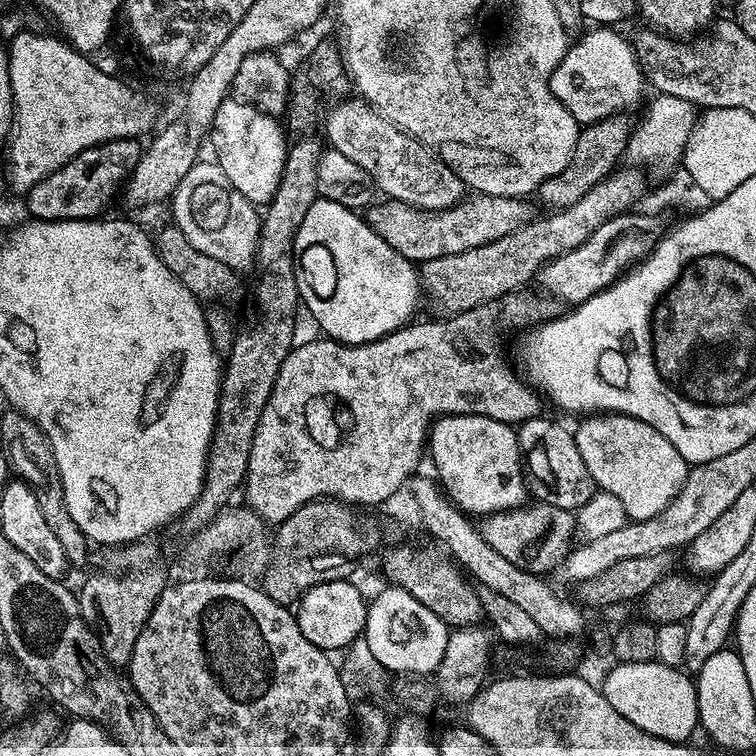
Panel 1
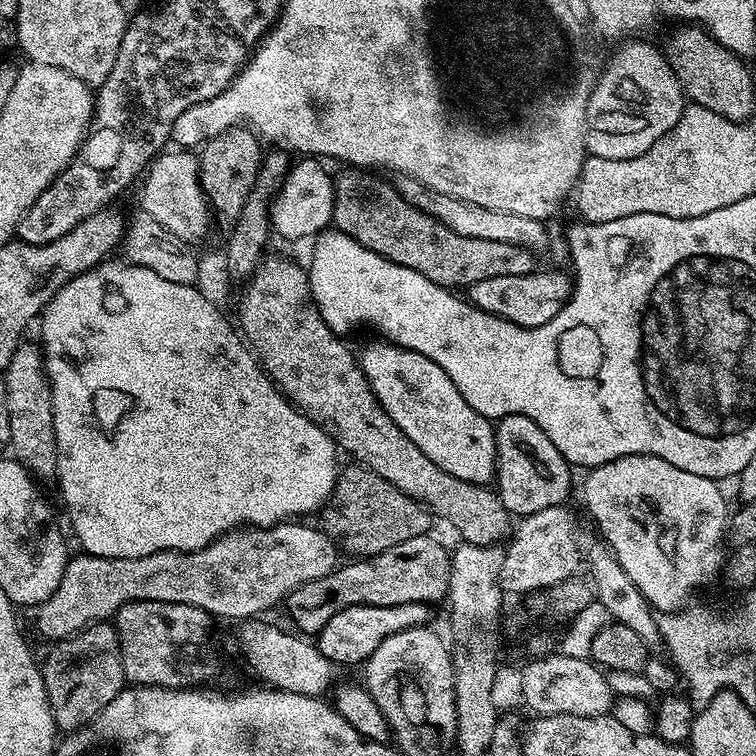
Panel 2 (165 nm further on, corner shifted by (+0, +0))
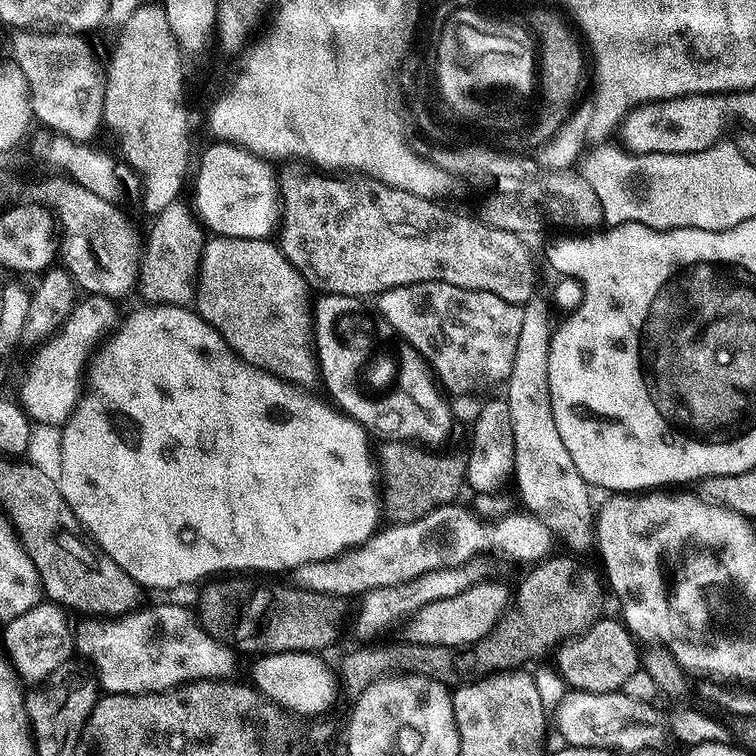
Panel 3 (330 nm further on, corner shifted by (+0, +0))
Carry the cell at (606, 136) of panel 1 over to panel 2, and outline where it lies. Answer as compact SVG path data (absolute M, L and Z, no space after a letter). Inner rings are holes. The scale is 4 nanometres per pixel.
M344 170L334 180L332 193L332 219L335 231L345 232L362 246L366 246L382 258L416 270L422 278L430 278L430 282L440 284L449 290L464 290L474 282L482 282L482 278L497 278L499 275L526 275L533 271L533 253L518 245L507 244L502 241L490 241L485 238L468 238L456 234L442 222L428 216L412 204L409 204L395 187L390 188L380 180L367 176L364 170Z

